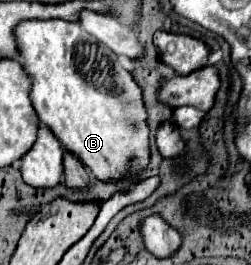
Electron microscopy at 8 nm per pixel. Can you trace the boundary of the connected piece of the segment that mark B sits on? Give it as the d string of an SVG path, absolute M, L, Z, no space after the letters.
M26 20L16 28L22 68L32 78L32 104L40 122L102 182L136 178L150 162L150 128L142 90L132 74L118 62L118 54L102 46L80 24L62 20Z

